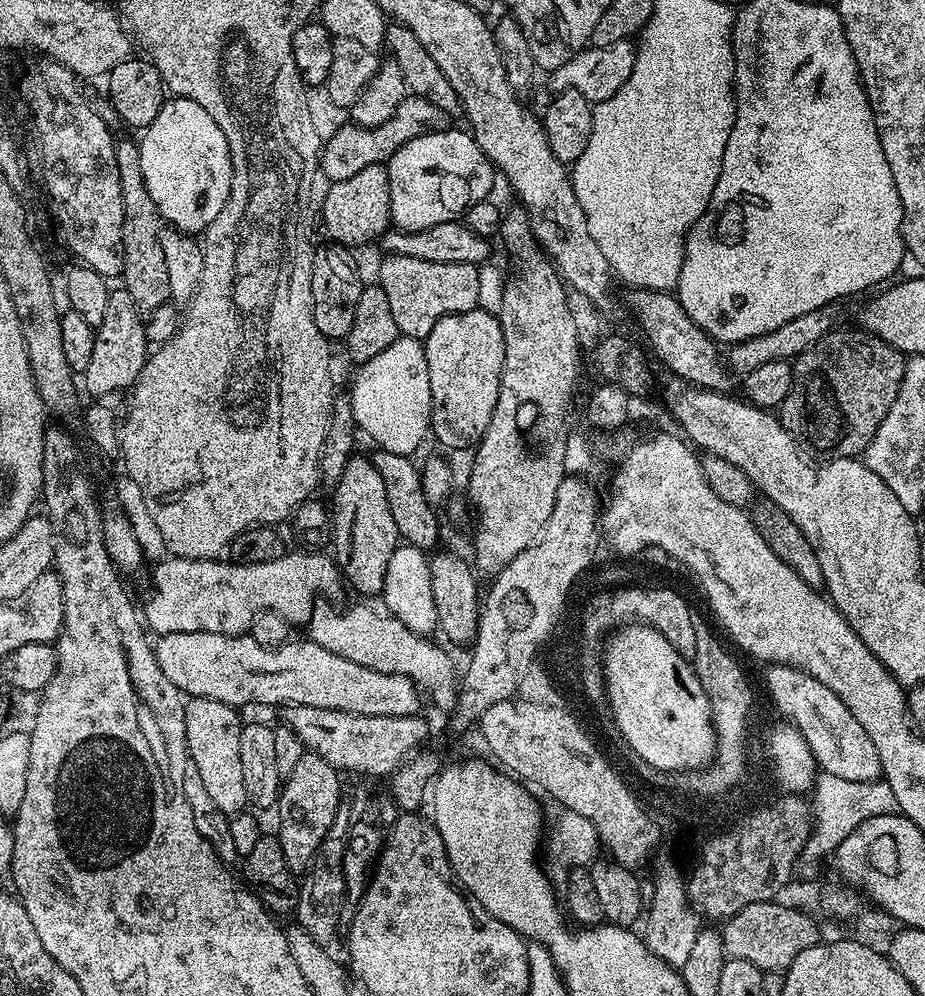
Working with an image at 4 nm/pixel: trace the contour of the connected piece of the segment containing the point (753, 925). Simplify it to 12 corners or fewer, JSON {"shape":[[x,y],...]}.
{"shape":[[771,900],[723,925],[724,951],[764,972],[821,943],[807,911]]}

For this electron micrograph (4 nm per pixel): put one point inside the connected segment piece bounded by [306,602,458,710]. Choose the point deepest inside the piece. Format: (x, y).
(379, 641)

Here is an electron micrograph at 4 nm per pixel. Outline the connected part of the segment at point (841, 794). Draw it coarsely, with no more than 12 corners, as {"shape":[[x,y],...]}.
{"shape":[[819,771],[813,826],[794,873],[819,879],[822,862],[870,818],[895,815],[883,780]]}

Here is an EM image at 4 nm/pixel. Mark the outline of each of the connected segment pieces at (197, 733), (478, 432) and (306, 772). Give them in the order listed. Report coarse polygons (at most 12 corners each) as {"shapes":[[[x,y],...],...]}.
{"shapes":[[[191,697],[184,706],[191,767],[231,818],[249,807],[242,719]],[[450,314],[423,341],[431,435],[471,448],[504,365],[499,315]],[[305,751],[280,789],[278,839],[304,874],[342,806],[341,773]]]}

